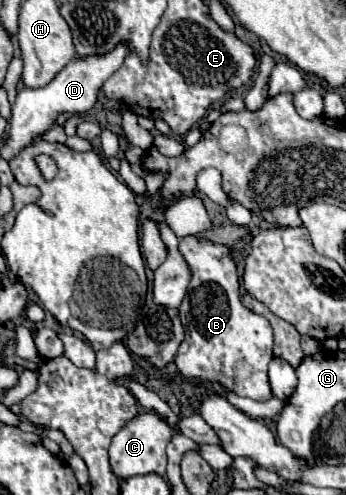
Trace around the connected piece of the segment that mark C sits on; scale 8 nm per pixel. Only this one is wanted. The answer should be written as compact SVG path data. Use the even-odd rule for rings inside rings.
M156 412L138 414L128 426L124 426L114 438L108 448L110 468L118 478L132 478L138 474L166 474L166 444L170 442L174 430L166 424L166 420Z

